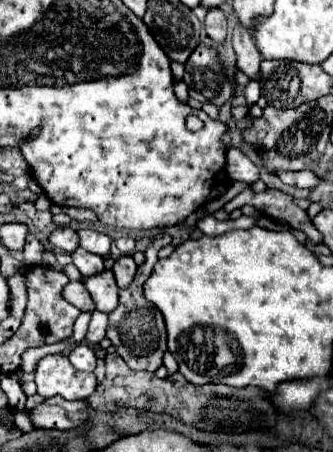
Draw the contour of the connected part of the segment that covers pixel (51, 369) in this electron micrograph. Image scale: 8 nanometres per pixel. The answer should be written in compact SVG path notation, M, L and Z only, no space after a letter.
M46 356L36 368L36 386L42 398L62 396L66 400L86 400L98 386L92 372L76 370L68 356Z

